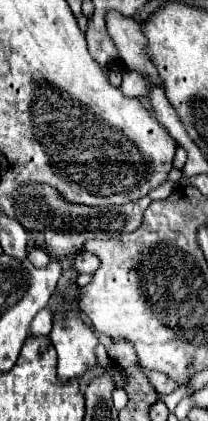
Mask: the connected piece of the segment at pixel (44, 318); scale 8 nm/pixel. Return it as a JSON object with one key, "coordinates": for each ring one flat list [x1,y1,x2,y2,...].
{"coordinates":[[43,308,31,322,31,334,33,336,47,336,51,330,51,310]]}

